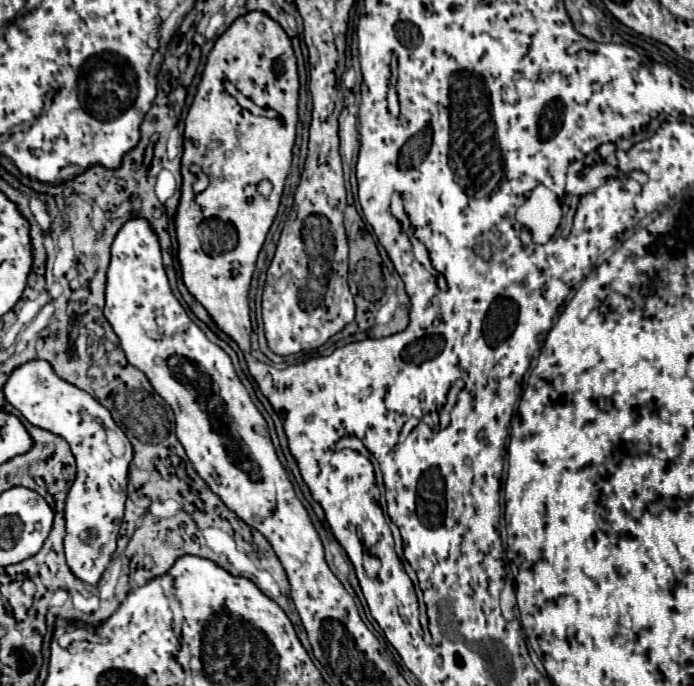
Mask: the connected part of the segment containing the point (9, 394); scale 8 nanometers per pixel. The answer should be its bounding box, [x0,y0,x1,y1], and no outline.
[4,361,132,585]

